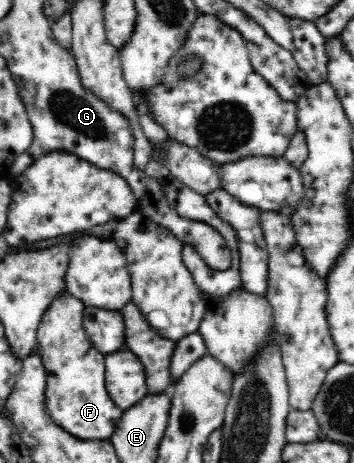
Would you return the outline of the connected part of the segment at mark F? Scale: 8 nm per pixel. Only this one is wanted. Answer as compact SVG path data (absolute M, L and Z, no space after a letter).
M65 288L52 297L36 332L37 347L47 371L45 400L53 421L66 432L82 440L112 438L123 415L109 395L106 385L105 355L95 345L84 327L86 304Z

